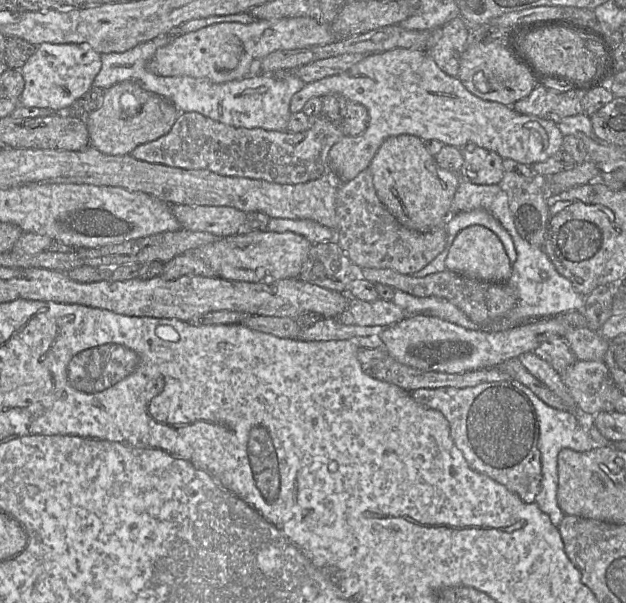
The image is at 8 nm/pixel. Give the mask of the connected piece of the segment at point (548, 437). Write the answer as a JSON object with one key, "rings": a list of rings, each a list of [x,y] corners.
{"rings":[[[517,380],[511,381],[515,382],[517,386],[526,392],[537,413],[540,429],[538,447],[541,453],[542,480],[540,491],[536,496],[535,503],[542,512],[549,516],[552,524],[557,527],[564,516],[566,516],[557,502],[558,453],[564,448],[569,448],[577,452],[587,452],[596,448],[596,442],[588,434],[588,421],[585,417],[578,415],[573,411],[563,411],[553,408],[544,403],[524,384]]]}

